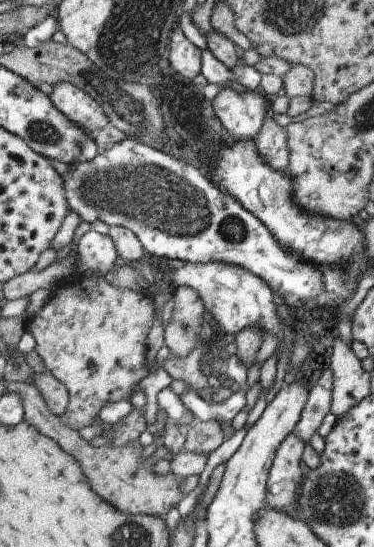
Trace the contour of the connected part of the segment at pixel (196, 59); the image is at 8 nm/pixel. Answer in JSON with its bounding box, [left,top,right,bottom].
[167,27,203,79]

